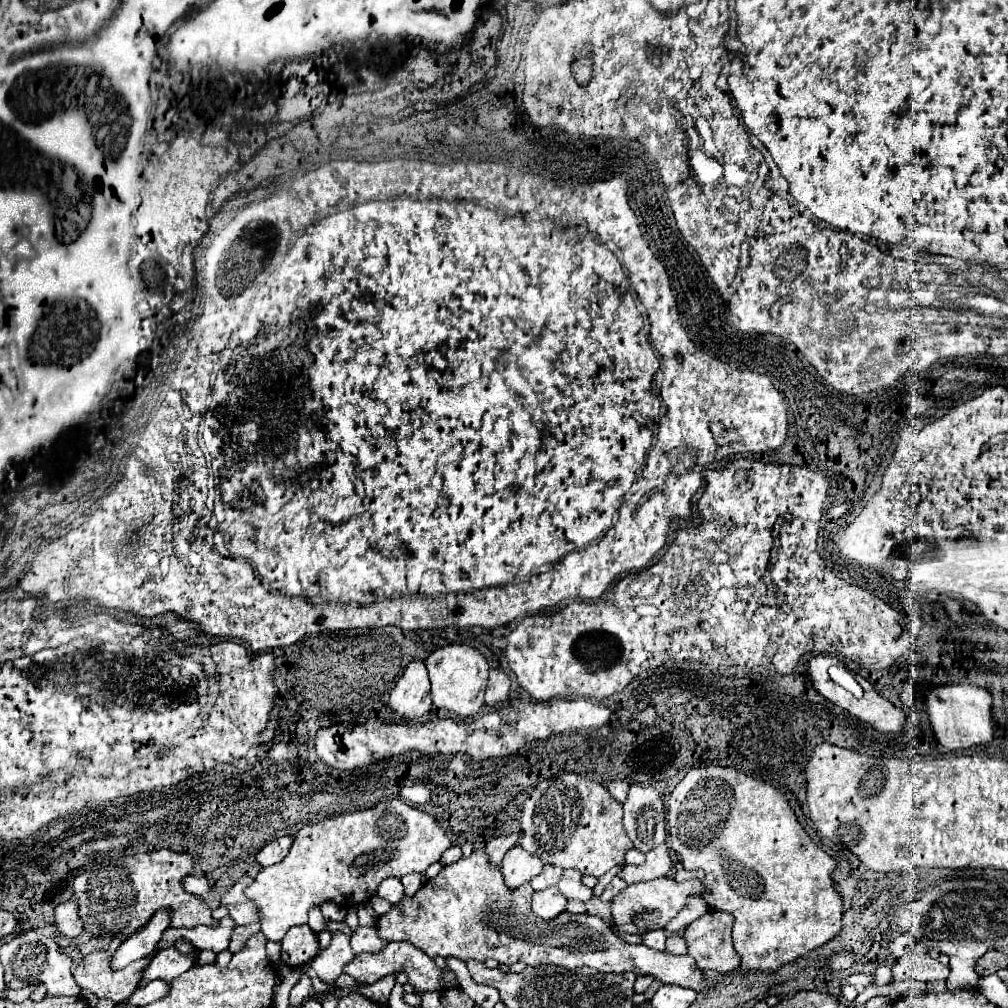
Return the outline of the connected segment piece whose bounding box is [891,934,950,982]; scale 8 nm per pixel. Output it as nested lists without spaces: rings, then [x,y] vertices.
[[[910,936],[911,944],[907,952],[901,958],[894,961],[891,978],[893,982],[903,980],[915,980],[915,982],[933,982],[933,980],[945,980],[950,973],[950,966],[941,964],[939,960],[933,960],[927,954],[928,942],[917,942]]]

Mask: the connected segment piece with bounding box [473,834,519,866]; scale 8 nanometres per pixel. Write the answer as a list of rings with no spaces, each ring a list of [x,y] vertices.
[[[517,834],[511,836],[501,836],[501,838],[491,838],[487,842],[477,842],[473,850],[487,850],[487,858],[491,858],[491,866],[499,866],[507,850],[511,850],[517,844]]]

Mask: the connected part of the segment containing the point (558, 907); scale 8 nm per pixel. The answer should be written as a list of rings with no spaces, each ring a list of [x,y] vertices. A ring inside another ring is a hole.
[[[547,888],[533,894],[533,912],[543,920],[551,920],[565,910],[567,900],[559,894],[557,888]]]

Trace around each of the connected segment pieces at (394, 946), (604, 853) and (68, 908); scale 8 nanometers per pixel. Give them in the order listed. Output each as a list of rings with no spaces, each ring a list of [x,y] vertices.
[[[391,942],[385,946],[385,950],[381,950],[377,954],[361,954],[345,966],[345,974],[353,976],[357,982],[363,982],[363,984],[373,984],[375,980],[381,980],[383,976],[395,974],[395,972],[407,974],[409,984],[415,988],[417,996],[423,996],[425,992],[443,992],[447,988],[459,988],[457,980],[455,980],[455,986],[445,986],[445,982],[443,982],[445,970],[439,968],[431,956],[423,954],[421,950],[417,950],[415,946],[411,946],[407,942]]]
[[[561,774],[557,778],[541,780],[535,790],[529,794],[523,804],[521,814],[521,840],[519,844],[537,858],[543,858],[543,864],[555,864],[561,868],[581,868],[583,874],[601,876],[615,864],[625,864],[625,852],[633,848],[633,842],[623,830],[623,808],[607,792],[605,786],[579,776],[579,774]]]
[[[65,902],[63,906],[59,906],[59,910],[55,912],[55,928],[69,940],[75,940],[83,932],[83,924],[77,914],[75,902]]]

